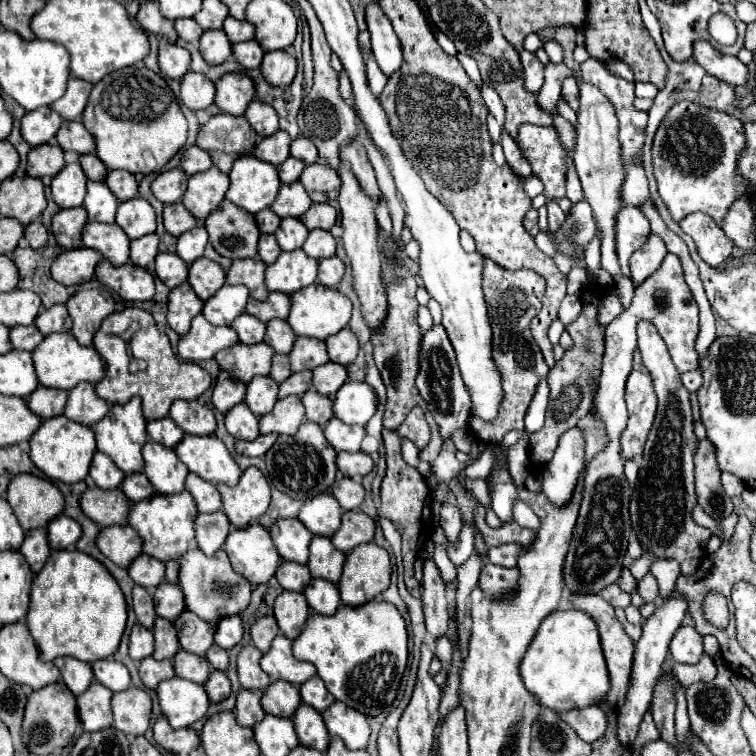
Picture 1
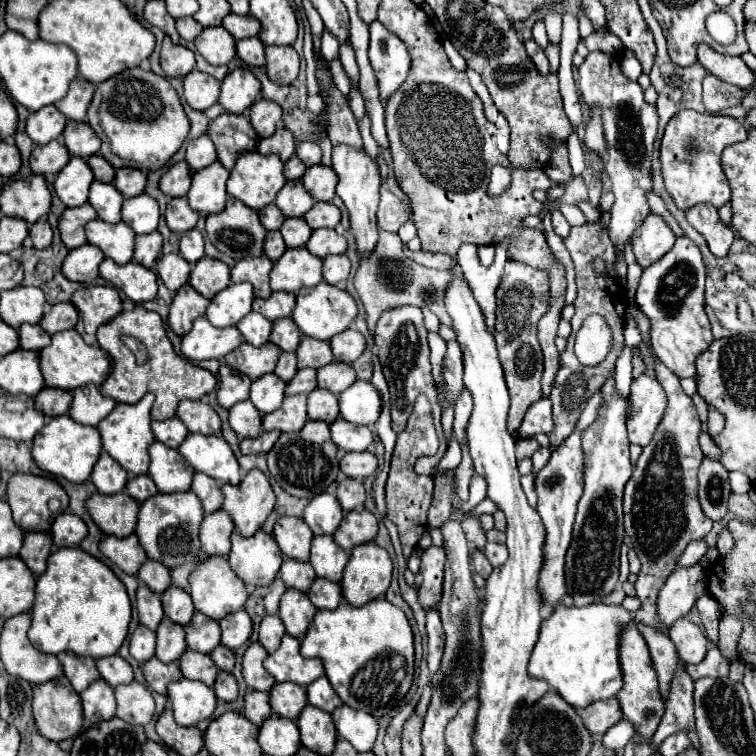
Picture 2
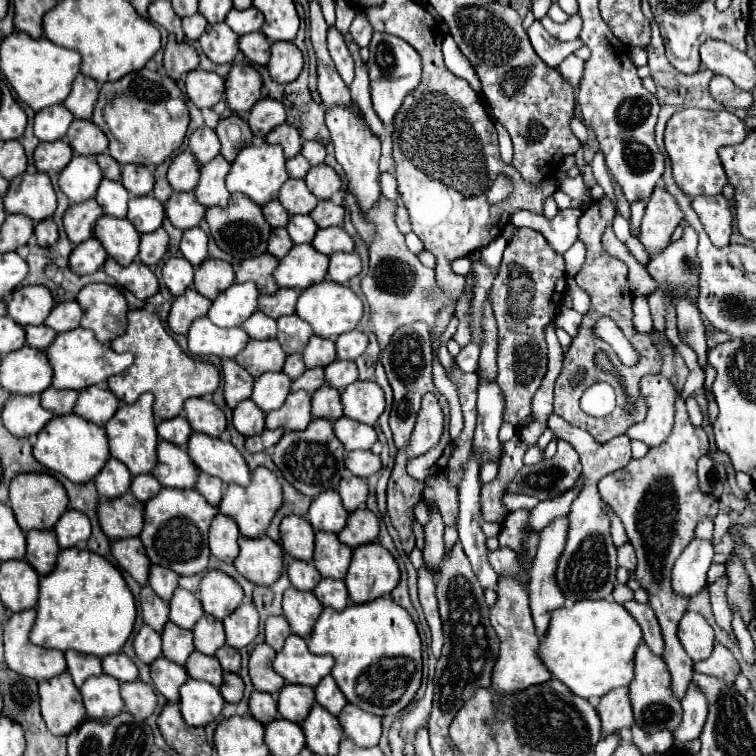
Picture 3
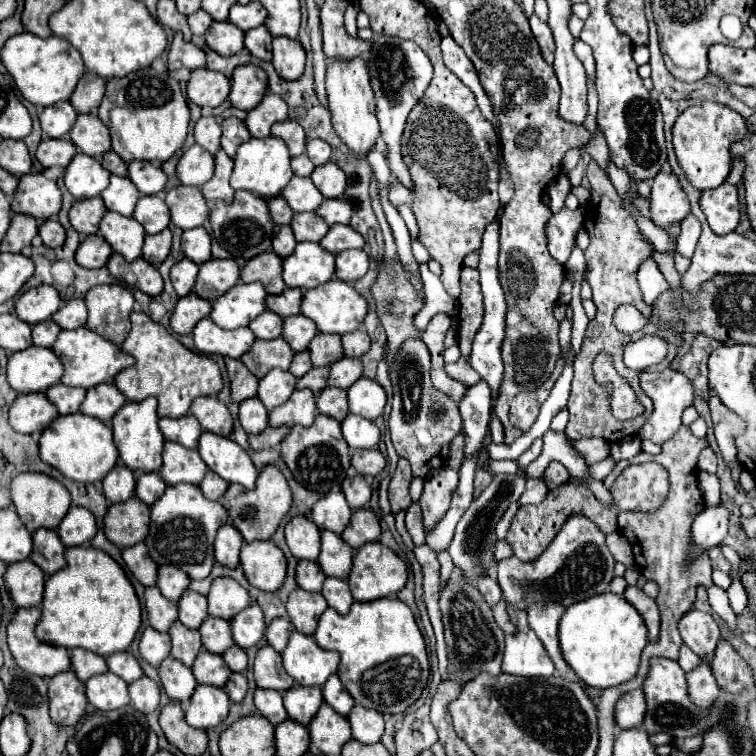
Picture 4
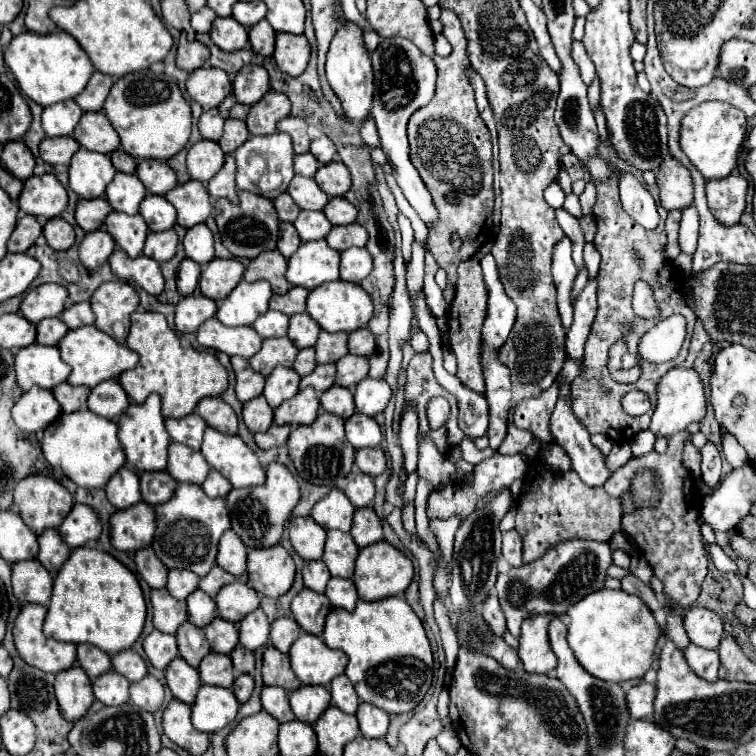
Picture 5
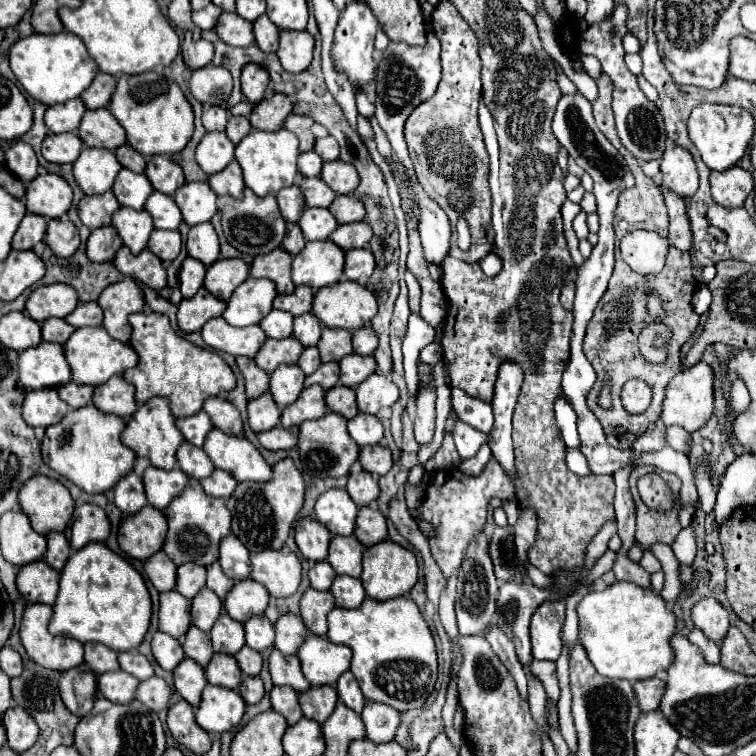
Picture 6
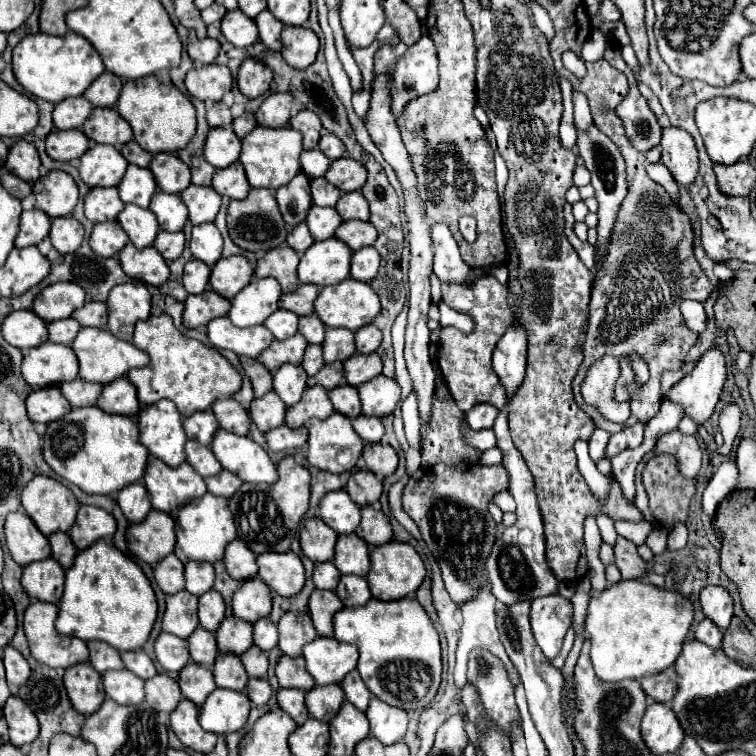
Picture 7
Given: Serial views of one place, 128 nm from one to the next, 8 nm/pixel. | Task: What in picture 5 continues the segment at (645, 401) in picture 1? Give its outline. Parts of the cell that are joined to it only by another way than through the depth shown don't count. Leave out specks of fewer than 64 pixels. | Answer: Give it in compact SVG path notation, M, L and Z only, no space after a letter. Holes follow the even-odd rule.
M672 368L668 370L662 380L656 384L658 388L658 402L656 410L652 414L650 422L650 432L656 436L672 436L676 432L686 430L690 422L700 422L706 414L706 398L704 398L704 386L700 382L700 376L696 370L684 370L684 368Z

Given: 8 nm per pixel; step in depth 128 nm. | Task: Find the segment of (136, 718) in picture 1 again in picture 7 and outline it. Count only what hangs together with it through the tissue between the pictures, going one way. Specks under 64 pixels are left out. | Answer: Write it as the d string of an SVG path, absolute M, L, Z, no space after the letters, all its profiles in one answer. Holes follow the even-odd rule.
M156 674L154 678L150 678L144 686L144 692L146 692L146 702L162 712L172 712L182 700L178 684L166 674Z

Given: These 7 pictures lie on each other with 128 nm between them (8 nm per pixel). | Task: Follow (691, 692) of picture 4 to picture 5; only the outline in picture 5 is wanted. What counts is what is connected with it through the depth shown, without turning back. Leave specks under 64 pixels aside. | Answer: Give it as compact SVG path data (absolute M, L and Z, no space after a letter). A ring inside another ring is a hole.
M690 644L684 656L686 656L686 662L692 668L692 672L696 672L700 678L704 678L708 682L718 680L720 660L718 660L716 650L706 650L706 648L698 648L698 646Z

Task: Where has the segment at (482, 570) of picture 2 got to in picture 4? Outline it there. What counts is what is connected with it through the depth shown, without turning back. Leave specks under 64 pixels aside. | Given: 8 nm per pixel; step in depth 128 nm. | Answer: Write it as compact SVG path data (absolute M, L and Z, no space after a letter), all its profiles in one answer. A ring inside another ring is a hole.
M480 380L466 392L460 402L462 432L464 432L464 460L480 452L492 410L492 390L488 382ZM490 574L480 576L480 580L478 580L478 590L480 590L480 594L486 598L486 602L488 602L490 606L496 604L496 602L502 598L502 590L500 590L498 582L496 582Z

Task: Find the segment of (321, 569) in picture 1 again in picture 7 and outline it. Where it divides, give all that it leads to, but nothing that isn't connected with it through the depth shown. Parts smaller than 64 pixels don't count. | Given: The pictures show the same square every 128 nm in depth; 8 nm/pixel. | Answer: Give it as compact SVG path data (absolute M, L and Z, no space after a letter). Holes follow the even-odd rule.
M344 534L338 536L336 548L334 548L334 560L340 574L356 574L366 576L370 570L370 550L364 540L360 540L356 534Z

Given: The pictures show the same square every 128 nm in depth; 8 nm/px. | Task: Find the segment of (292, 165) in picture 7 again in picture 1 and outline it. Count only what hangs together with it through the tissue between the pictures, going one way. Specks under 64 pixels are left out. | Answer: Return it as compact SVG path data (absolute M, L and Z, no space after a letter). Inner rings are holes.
M240 156L228 178L230 188L226 198L250 214L268 208L282 184L278 178L278 168L264 160L256 160L256 156Z

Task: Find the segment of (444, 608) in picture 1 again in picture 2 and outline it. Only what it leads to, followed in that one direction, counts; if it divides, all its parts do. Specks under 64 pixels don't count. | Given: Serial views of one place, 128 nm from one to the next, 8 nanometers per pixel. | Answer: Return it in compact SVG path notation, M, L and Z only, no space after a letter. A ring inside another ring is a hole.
M430 546L422 554L418 594L420 594L420 604L424 610L432 610L440 602L440 592L444 582L444 562L446 562L444 548Z

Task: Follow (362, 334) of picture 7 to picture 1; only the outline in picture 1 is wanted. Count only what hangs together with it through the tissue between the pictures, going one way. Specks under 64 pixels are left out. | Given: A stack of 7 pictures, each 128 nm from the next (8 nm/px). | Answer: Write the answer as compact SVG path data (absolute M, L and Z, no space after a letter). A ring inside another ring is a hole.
M344 328L332 338L326 338L326 350L332 362L348 366L358 356L358 340L348 328Z

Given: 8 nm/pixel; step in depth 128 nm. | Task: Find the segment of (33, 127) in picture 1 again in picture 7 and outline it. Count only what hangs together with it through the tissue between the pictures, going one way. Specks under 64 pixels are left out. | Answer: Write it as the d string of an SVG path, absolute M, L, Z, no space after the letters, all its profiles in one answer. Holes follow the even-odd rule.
M84 96L66 98L54 106L52 122L58 130L70 130L70 128L82 128L84 120L90 116L92 104Z

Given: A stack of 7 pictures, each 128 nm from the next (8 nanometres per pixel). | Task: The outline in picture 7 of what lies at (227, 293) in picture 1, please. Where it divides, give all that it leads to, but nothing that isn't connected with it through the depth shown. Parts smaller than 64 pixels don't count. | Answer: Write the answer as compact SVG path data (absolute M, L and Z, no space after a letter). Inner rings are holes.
M252 278L250 284L246 288L242 288L236 294L236 298L232 300L228 318L238 328L262 324L272 312L278 310L280 294L282 294L280 284L276 280Z

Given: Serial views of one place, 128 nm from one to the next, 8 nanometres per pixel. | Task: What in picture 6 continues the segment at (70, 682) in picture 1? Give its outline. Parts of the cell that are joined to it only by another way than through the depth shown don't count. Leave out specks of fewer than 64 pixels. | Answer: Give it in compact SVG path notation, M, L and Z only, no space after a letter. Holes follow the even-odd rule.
M84 644L84 662L94 674L118 670L118 656L104 644Z

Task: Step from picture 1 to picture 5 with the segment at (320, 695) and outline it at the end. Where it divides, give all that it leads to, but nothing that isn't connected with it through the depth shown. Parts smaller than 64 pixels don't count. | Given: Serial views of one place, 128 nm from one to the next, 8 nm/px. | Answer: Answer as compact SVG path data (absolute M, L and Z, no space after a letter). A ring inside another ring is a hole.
M340 674L340 676L336 676L336 678L330 682L330 696L332 696L332 704L338 706L342 712L346 712L346 714L356 714L358 696L356 696L352 684L348 682L346 674Z

